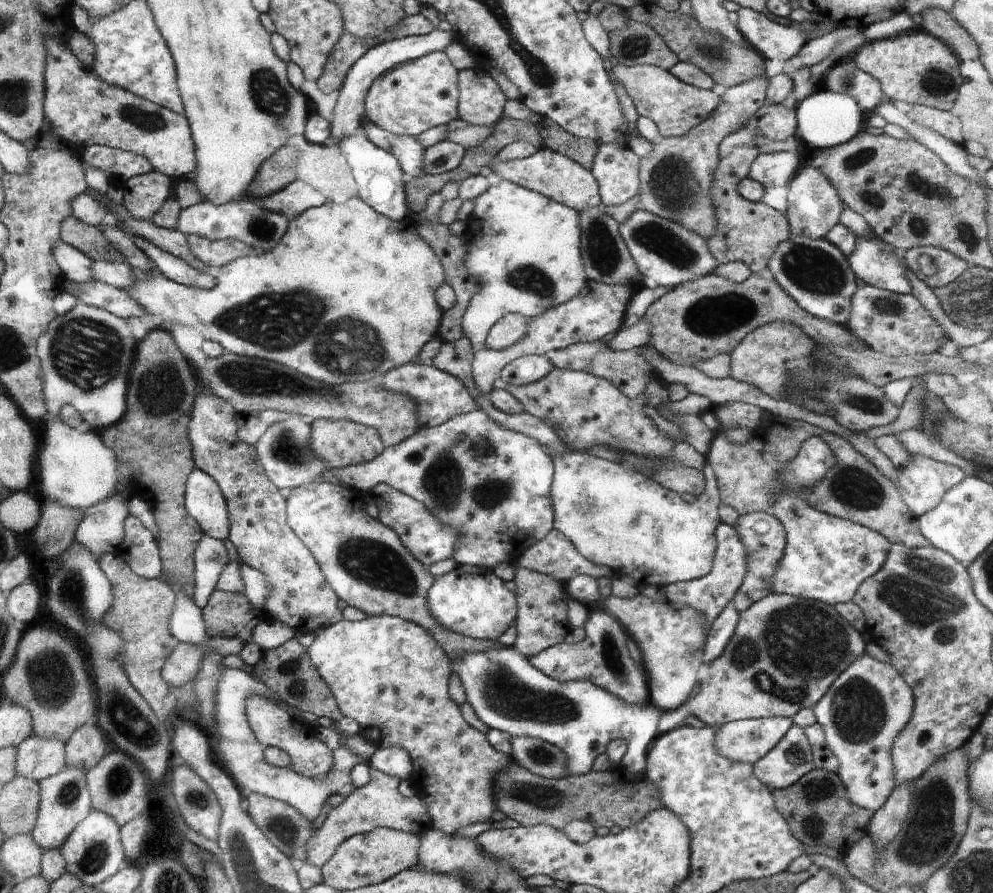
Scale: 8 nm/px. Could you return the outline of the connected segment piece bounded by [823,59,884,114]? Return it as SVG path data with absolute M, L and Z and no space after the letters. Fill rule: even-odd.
M852 59L835 63L826 74L823 87L837 94L846 94L856 100L864 114L875 111L884 102L881 85L876 78L858 70Z

